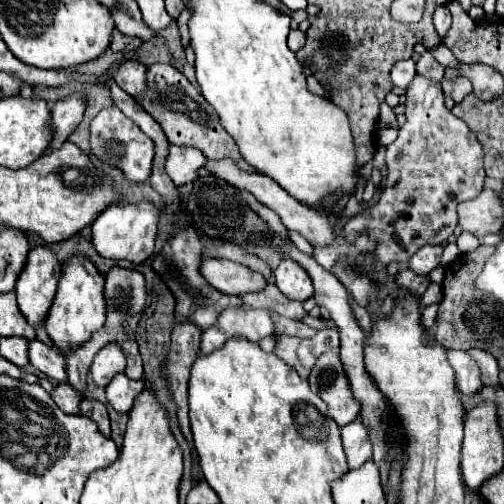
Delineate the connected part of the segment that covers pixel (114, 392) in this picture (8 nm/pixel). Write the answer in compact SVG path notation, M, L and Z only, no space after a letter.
M124 373L116 375L116 379L110 381L110 385L106 387L106 399L108 403L118 411L118 413L130 413L134 399L138 397L138 393L142 393L142 389L146 387L144 379L132 381L128 379Z

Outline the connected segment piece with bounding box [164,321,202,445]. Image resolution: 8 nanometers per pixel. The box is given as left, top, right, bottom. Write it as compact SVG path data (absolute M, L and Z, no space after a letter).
M184 321L184 323L174 325L172 349L170 349L168 361L164 365L166 379L170 383L174 401L178 405L180 429L186 435L186 439L190 441L190 445L192 445L192 433L190 433L190 425L188 425L188 375L190 375L192 363L198 357L200 337L202 337L202 329L196 327L196 323Z

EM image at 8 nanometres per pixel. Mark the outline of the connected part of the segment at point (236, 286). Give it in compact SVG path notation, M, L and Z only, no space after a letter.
M208 257L202 263L202 275L204 279L216 287L218 291L224 291L228 295L246 295L262 291L268 281L262 273L252 271L248 265L222 259L222 257Z

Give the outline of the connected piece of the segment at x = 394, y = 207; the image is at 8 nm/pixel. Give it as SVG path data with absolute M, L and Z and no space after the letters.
M418 75L406 89L406 125L400 127L396 141L390 143L386 151L388 151L386 153L388 177L386 177L386 189L378 205L352 217L344 229L348 239L354 239L360 231L368 231L368 235L378 241L376 257L382 263L408 261L420 247L446 243L448 237L454 233L454 229L458 227L458 215L456 215L458 203L474 199L482 191L486 177L482 165L484 153L480 141L476 139L476 135L472 135L468 125L446 109L440 83Z

